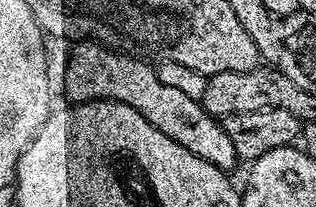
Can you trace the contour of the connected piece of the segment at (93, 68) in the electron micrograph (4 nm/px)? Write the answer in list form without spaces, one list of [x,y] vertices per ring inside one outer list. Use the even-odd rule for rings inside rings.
[[[83,41],[76,47],[79,48],[72,53],[71,60],[67,63],[71,71],[63,75],[64,89],[75,90],[70,99],[72,104],[90,103],[102,99],[128,103],[131,107],[151,113],[165,137],[177,141],[177,145],[189,149],[197,157],[224,169],[231,169],[231,166],[237,163],[233,141],[227,135],[226,126],[216,116],[209,114],[198,98],[188,95],[181,89],[173,89],[173,85],[165,85],[160,72],[158,70],[155,72],[150,62],[136,62],[134,58],[124,58],[122,54],[94,41]],[[111,87],[115,87],[115,91]]]

